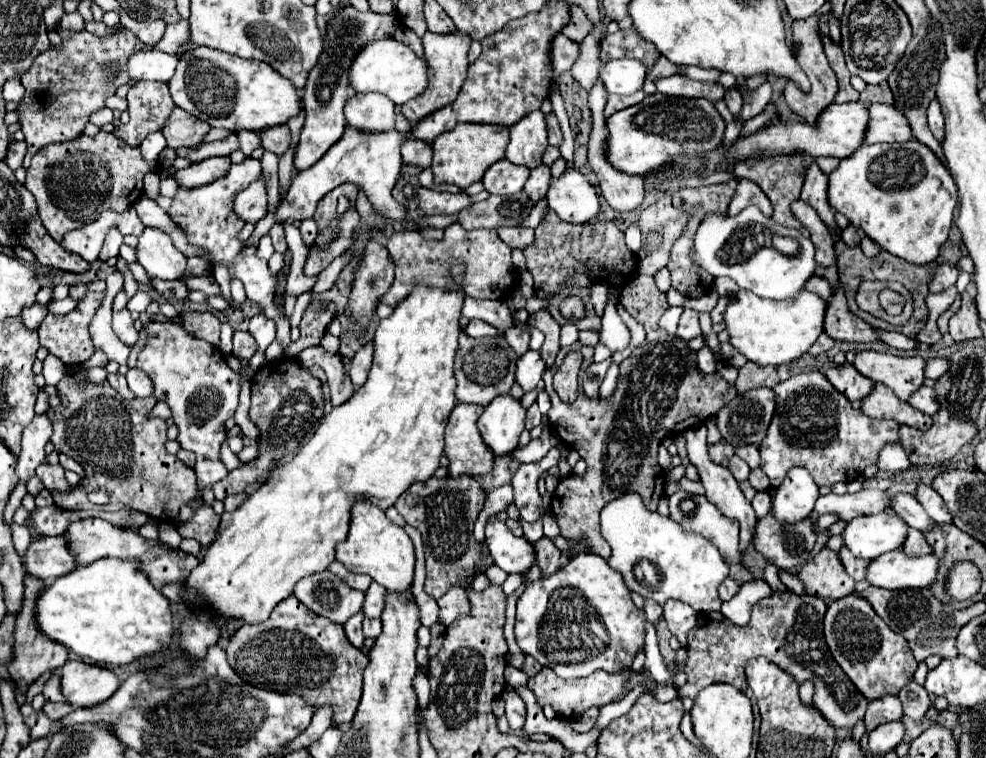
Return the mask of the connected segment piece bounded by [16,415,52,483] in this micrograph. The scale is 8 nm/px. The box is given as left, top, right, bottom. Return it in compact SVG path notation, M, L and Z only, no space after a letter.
M34 415L32 423L22 433L22 453L20 453L18 465L16 465L18 479L22 483L26 483L34 475L36 467L44 461L44 457L46 457L44 447L50 441L50 435L52 435L52 423L48 421L48 417Z

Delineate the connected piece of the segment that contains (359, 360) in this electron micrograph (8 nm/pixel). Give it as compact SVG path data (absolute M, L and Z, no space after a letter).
M368 343L368 345L364 345L364 347L356 353L356 357L352 359L348 375L350 375L350 381L352 381L354 389L360 389L360 387L366 383L368 371L370 371L370 367L372 367L372 353L374 353L372 343Z

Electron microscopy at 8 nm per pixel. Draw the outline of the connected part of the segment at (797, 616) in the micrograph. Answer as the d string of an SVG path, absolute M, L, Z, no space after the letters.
M774 591L770 597L754 605L752 619L746 627L736 627L724 621L720 613L700 615L700 627L692 629L688 635L688 661L684 665L688 683L680 687L680 695L694 699L700 689L712 683L728 683L740 691L746 691L746 663L756 657L766 657L768 661L780 665L784 671L794 675L798 683L812 681L816 687L814 707L822 715L826 715L826 719L834 727L844 727L852 731L856 723L864 719L868 701L860 695L854 683L828 653L822 633L824 613L826 603L820 597L800 597L790 591Z

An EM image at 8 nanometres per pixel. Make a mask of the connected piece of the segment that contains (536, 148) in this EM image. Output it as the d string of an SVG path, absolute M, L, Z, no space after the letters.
M532 111L510 127L510 141L506 145L506 159L516 165L534 169L542 163L542 153L548 147L546 121L542 111Z

